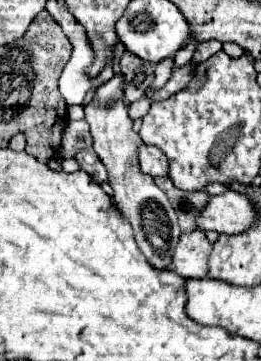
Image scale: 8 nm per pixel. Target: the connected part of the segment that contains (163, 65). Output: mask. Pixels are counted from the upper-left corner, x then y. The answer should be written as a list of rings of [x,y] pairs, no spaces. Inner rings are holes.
[[[162,60],[162,62],[158,62],[158,64],[154,66],[156,78],[154,78],[150,90],[160,90],[160,88],[168,82],[168,78],[170,78],[170,74],[172,74],[172,68],[174,68],[174,60]]]

